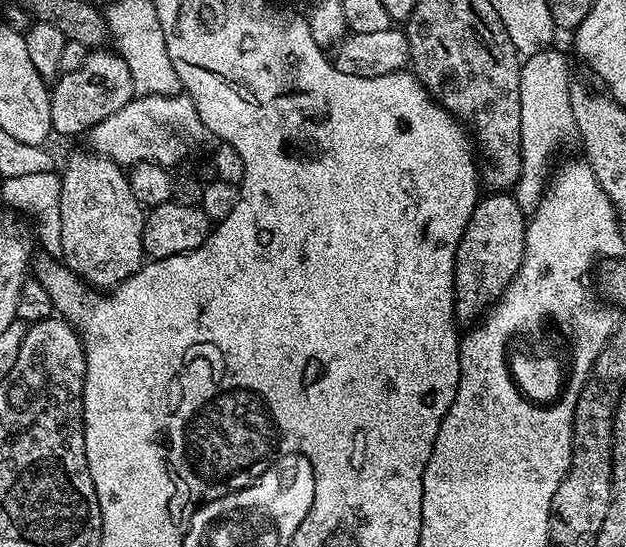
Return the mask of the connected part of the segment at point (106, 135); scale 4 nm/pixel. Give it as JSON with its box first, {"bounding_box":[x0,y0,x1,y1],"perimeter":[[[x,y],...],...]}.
{"bounding_box":[90,92,206,168],"perimeter":[[[179,92],[168,95],[133,97],[114,116],[106,116],[90,131],[91,149],[95,153],[131,168],[139,162],[157,162],[160,166],[175,168],[203,138],[206,138],[204,122],[194,108],[194,100]]]}

